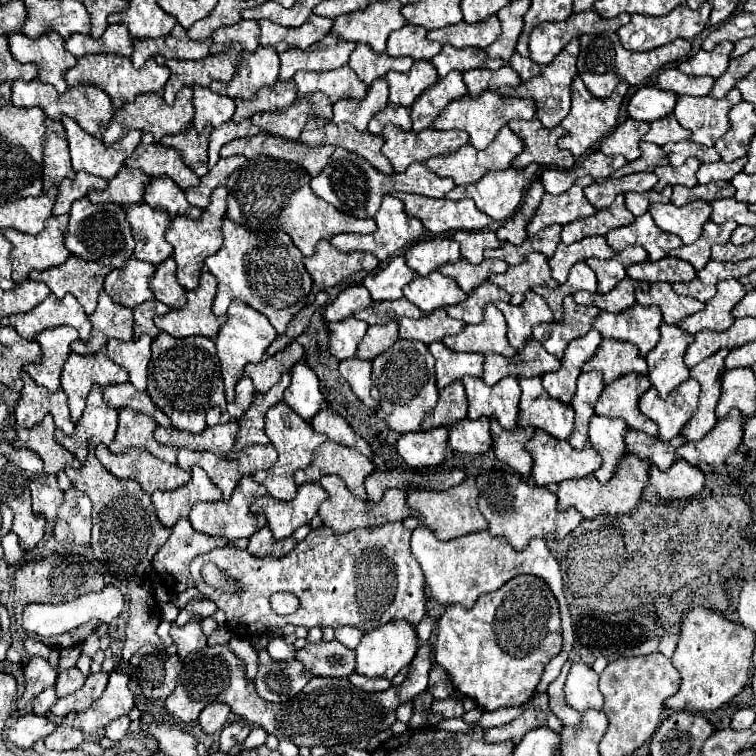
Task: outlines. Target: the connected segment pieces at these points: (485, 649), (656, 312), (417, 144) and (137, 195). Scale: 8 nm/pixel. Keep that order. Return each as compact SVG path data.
M519 575L505 583L501 589L491 591L489 595L481 595L471 609L461 605L451 605L441 615L437 623L435 637L435 661L451 675L453 685L459 693L471 697L481 709L495 711L499 707L519 707L527 703L539 679L543 675L545 665L561 651L561 619L559 605L553 597L549 585L533 575Z
M635 303L633 307L621 313L601 311L599 317L593 321L593 327L601 331L605 337L637 345L641 357L645 357L659 341L661 323L663 317L657 305L645 307L641 303Z
M385 125L385 131L381 133L385 137L383 155L393 165L393 171L405 171L415 161L427 161L433 155L451 153L463 145L469 143L469 133L463 129L453 131L437 131L437 129L423 129L419 133L415 131L403 131L395 125Z
M123 165L119 173L107 183L107 189L89 189L87 197L91 203L141 203L145 191L147 175L141 169L131 169Z

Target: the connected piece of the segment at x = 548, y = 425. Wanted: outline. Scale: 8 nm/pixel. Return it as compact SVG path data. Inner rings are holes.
M519 377L521 403L517 425L537 427L557 439L569 439L573 433L573 407L549 397L541 385L541 377Z

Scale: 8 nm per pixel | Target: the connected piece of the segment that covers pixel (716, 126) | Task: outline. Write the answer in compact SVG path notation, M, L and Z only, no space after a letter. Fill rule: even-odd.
M733 87L723 99L687 97L681 95L673 109L677 121L691 131L691 139L699 145L713 147L715 141L729 129L727 113L741 101L741 93Z

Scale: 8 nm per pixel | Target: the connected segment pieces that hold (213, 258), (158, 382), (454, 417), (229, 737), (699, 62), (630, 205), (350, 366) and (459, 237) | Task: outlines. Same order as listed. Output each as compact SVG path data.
M223 217L223 245L205 259L205 267L217 279L213 311L225 315L233 299L241 299L253 309L265 313L277 333L285 333L287 323L307 305L311 277L303 267L303 253L295 247L283 229L249 231L243 225Z
M159 333L151 345L153 357L149 363L147 391L153 403L171 419L175 429L199 433L207 427L205 415L213 407L225 409L225 391L221 365L215 355L215 343L209 337L175 339L169 333Z
M455 381L451 385L447 385L445 389L439 391L439 401L433 407L433 411L429 411L423 429L433 429L433 427L449 427L455 421L461 421L467 417L467 395L465 395L465 387L461 381Z
M233 719L233 721L229 721L229 723L223 727L223 731L219 733L221 751L227 753L233 745L243 743L247 735L249 735L249 727L247 727L247 723L243 723L241 719Z
M721 43L713 51L699 51L691 59L685 59L679 63L679 71L685 75L711 75L711 77L721 77L727 69L729 63L729 51L733 49L731 43Z
M671 187L663 191L647 191L647 193L625 193L625 205L633 215L643 215L651 203L669 203L671 201Z
M357 357L345 359L339 363L339 373L367 407L377 407L377 401L371 397L371 361L363 361Z
M491 229L483 231L457 231L453 239L461 245L461 255L471 263L477 265L483 261L485 249L497 249L503 243L497 239L497 235Z

